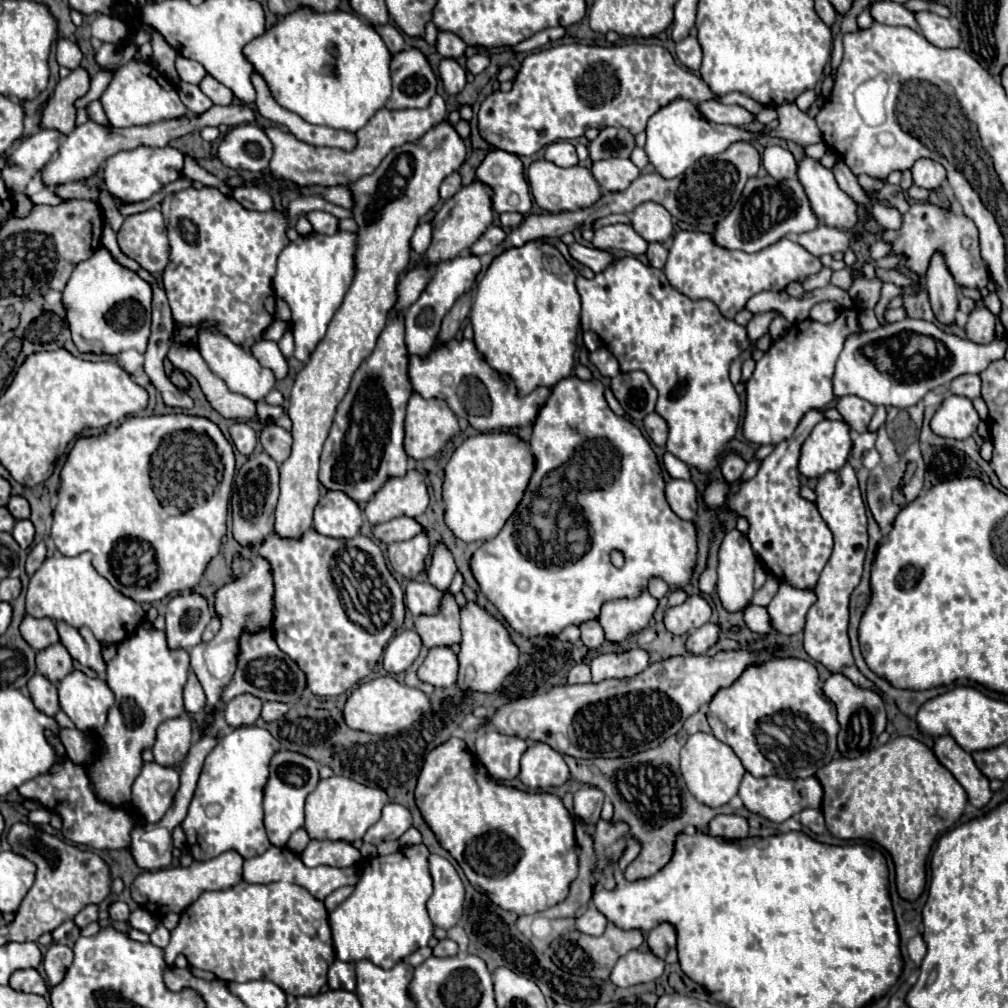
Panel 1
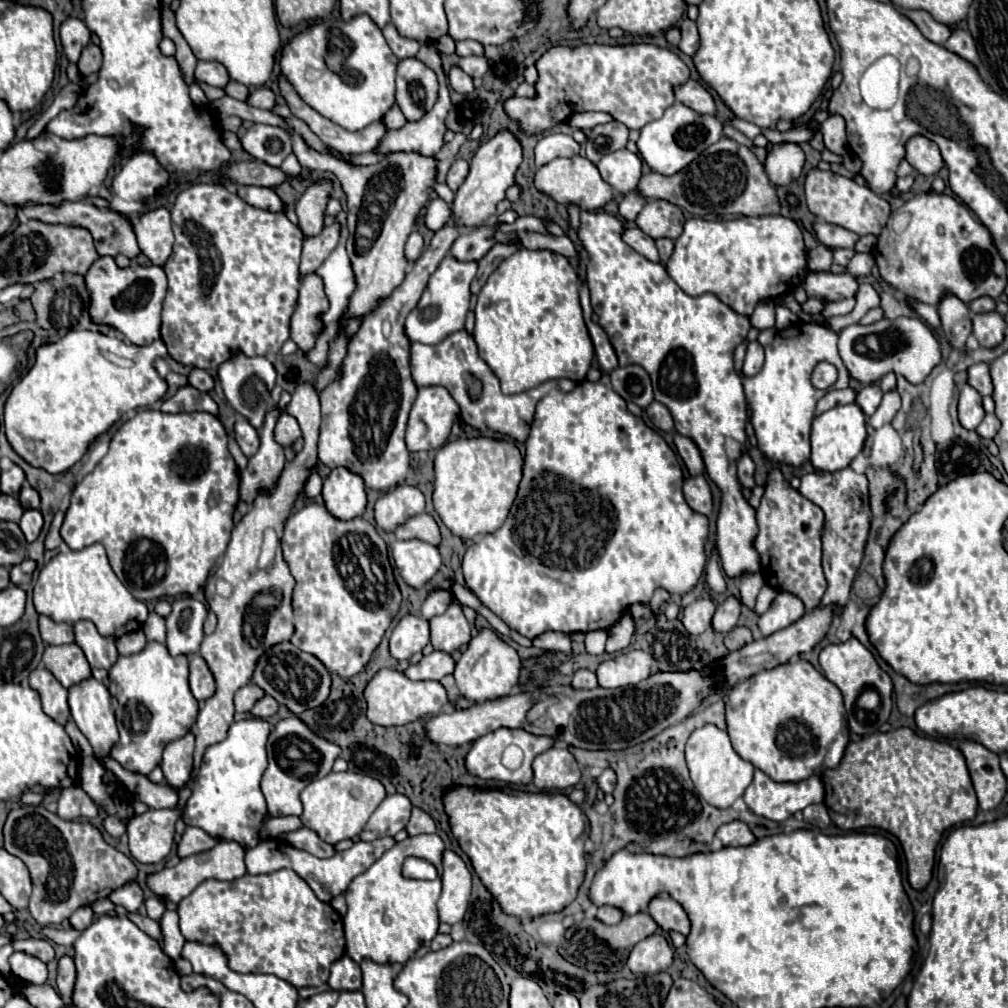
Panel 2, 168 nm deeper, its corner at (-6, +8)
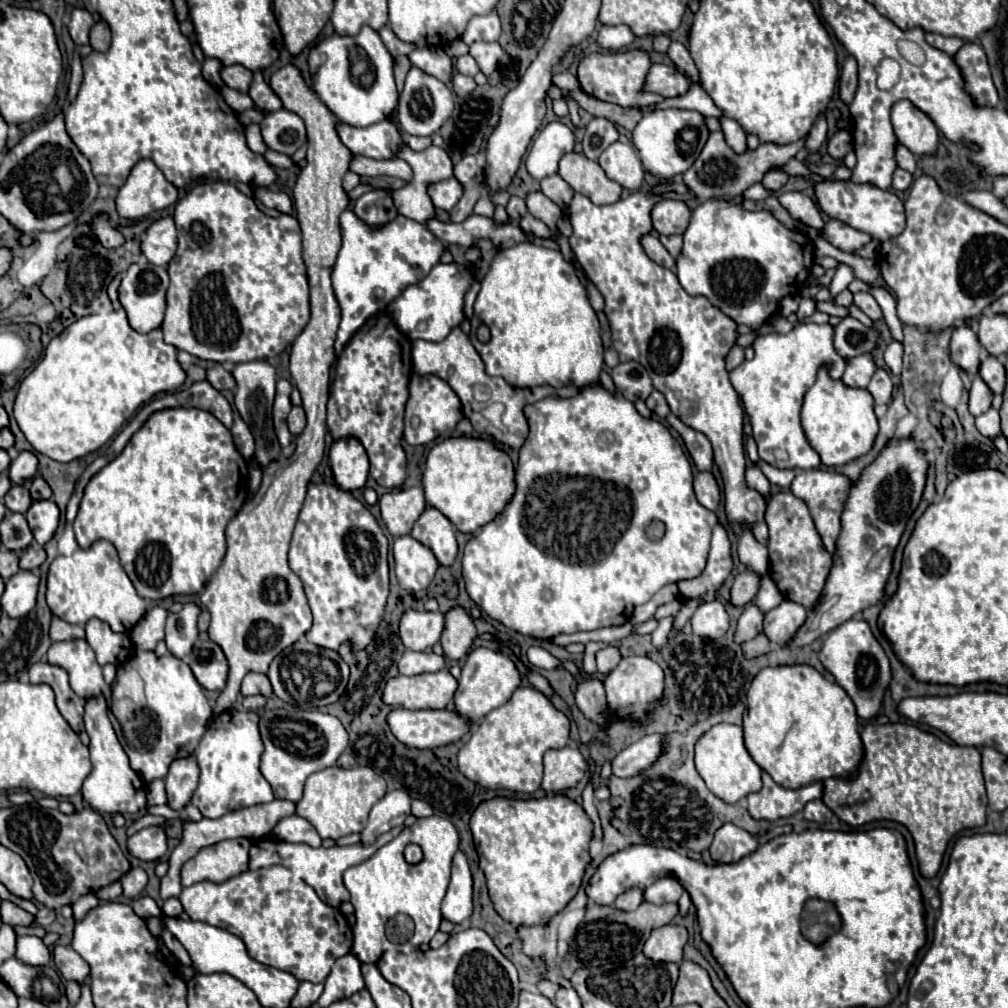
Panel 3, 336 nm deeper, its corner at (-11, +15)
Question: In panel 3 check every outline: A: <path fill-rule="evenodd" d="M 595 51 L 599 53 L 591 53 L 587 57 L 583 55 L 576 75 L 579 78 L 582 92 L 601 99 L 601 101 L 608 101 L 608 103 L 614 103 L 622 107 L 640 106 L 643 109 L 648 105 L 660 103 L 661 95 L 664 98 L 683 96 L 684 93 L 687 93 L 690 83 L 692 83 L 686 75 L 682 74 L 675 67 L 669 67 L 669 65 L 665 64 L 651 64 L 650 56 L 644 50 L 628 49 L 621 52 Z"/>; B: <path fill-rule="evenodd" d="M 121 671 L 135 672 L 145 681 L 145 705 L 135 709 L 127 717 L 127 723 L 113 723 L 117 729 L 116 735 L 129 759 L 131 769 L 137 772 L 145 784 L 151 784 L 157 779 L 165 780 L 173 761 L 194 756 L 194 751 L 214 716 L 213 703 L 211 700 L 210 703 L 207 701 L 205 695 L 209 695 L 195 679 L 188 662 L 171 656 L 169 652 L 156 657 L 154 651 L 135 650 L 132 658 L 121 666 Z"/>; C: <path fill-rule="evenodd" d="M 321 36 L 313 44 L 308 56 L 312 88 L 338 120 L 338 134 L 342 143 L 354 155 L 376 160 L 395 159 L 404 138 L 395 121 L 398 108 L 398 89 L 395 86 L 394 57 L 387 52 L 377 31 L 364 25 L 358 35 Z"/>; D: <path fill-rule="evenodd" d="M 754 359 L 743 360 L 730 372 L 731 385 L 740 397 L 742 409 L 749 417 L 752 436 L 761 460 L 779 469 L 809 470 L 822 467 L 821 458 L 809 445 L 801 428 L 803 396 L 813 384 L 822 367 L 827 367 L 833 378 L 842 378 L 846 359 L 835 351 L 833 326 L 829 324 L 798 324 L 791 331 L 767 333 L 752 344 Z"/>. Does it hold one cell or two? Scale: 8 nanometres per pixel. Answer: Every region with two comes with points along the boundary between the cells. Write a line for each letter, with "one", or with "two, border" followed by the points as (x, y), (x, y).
A: two, border (652, 64), (643, 78), (641, 88), (644, 91), (655, 92), (660, 95)
B: one
C: two, border (394, 119), (386, 118), (369, 126), (362, 127), (338, 122)
D: one

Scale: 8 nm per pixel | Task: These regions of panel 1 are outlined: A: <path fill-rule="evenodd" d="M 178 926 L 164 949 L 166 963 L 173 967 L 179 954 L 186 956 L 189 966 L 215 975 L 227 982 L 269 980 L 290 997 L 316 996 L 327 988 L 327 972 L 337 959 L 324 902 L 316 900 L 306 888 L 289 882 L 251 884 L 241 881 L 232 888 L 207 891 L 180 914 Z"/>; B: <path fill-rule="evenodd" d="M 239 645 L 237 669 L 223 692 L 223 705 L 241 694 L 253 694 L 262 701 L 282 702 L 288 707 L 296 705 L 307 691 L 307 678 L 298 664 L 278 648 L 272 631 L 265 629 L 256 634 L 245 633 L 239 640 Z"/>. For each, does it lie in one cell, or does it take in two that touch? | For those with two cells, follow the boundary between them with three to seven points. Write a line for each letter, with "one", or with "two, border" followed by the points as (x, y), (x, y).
A: one
B: one

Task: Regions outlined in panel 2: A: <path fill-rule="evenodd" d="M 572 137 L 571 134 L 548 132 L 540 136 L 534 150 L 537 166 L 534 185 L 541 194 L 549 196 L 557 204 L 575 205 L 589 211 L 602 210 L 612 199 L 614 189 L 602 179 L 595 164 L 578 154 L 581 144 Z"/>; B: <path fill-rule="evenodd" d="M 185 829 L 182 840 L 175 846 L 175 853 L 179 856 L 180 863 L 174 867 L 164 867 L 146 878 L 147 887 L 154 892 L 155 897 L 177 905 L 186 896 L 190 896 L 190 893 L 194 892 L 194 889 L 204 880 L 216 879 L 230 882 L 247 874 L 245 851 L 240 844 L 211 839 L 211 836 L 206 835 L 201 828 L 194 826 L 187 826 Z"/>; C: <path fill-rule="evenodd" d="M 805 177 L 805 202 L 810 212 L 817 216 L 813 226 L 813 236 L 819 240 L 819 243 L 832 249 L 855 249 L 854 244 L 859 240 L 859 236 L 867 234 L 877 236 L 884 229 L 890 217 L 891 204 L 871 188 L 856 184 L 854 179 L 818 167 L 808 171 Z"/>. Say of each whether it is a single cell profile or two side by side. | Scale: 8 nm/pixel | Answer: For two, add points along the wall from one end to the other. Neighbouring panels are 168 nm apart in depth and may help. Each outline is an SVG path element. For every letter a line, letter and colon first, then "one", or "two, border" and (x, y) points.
A: two, border (578, 155), (554, 157), (537, 167)
B: two, border (219, 841), (208, 849), (194, 852), (180, 859)
C: two, border (817, 219), (820, 218), (830, 223), (841, 225), (859, 235)

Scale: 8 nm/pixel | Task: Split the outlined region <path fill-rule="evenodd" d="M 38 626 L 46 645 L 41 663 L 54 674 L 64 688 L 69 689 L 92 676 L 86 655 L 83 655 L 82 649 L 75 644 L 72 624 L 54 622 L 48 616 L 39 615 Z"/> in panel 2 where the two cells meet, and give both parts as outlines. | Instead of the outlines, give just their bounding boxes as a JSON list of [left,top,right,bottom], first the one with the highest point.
[[39,615,75,645],[41,644,92,688]]

